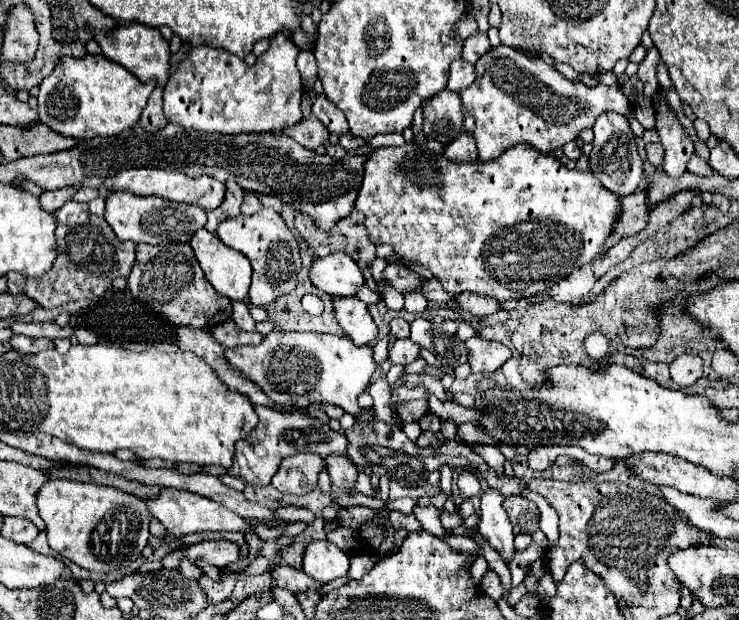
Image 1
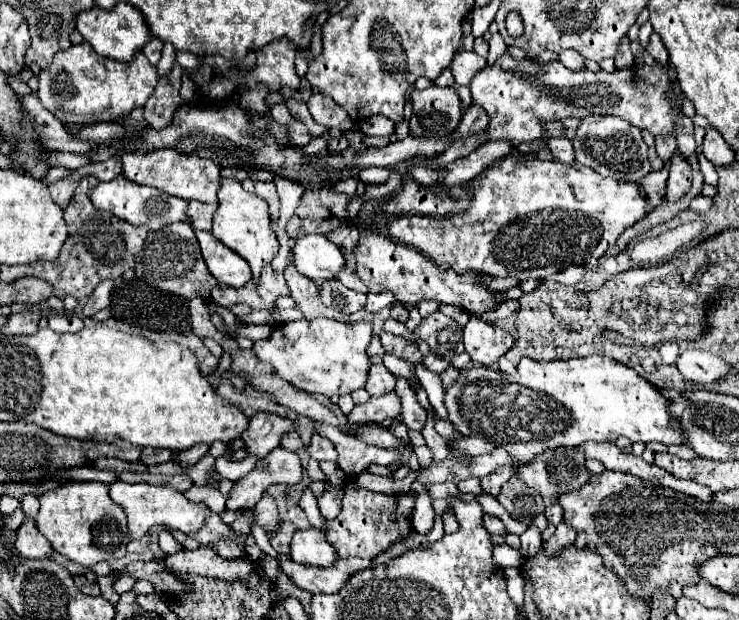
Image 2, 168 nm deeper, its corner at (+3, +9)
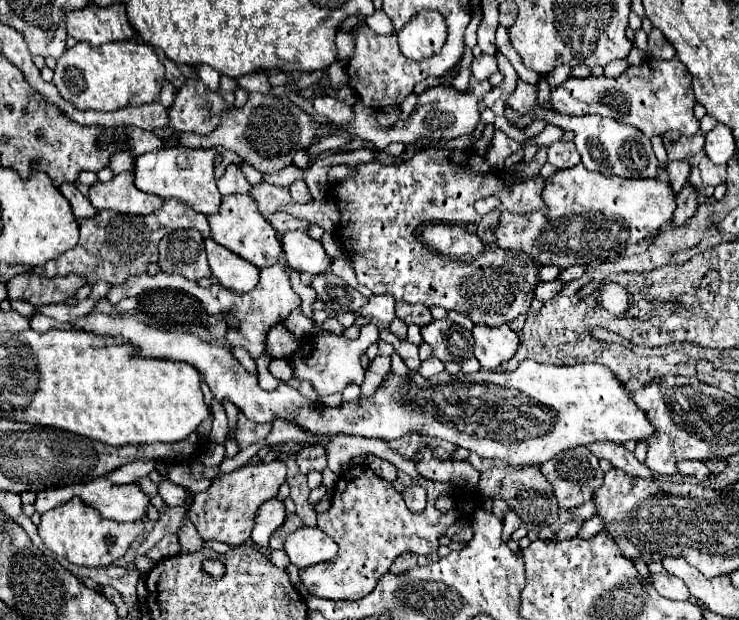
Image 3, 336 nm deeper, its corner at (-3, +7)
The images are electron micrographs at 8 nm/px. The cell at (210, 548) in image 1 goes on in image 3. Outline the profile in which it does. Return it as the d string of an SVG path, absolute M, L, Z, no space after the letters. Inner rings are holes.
M276 497L266 501L254 519L254 529L252 529L252 541L258 545L268 545L268 537L284 523L286 513L284 513L284 503L278 501Z

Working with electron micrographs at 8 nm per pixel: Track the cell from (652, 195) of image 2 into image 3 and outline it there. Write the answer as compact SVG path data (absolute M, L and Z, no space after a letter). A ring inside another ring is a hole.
M672 161L668 163L668 179L670 179L670 187L674 193L682 191L682 187L686 185L688 181L688 175L690 175L690 163L688 161Z

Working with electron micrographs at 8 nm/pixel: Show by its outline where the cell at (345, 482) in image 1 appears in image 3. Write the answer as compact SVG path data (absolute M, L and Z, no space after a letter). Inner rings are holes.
M310 445L310 447L304 447L298 457L298 467L302 473L308 473L308 471L322 471L326 467L326 449L322 445Z

